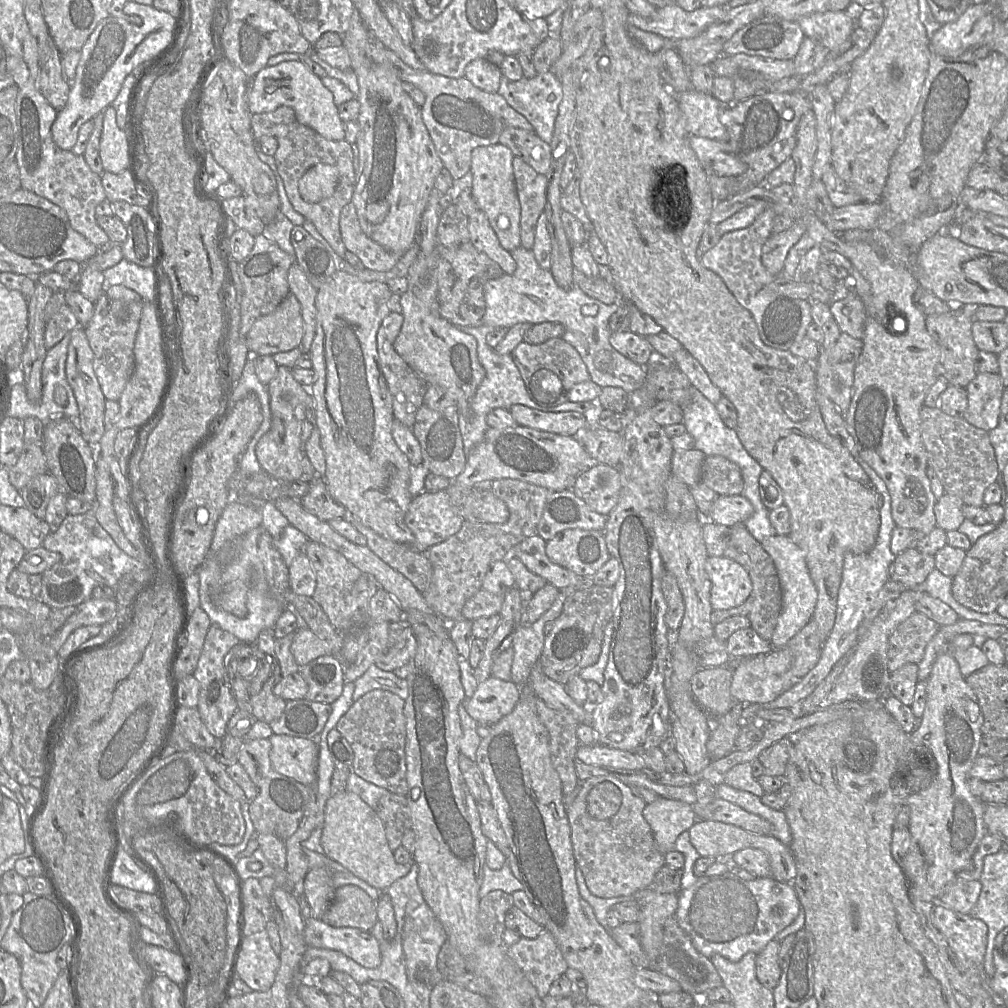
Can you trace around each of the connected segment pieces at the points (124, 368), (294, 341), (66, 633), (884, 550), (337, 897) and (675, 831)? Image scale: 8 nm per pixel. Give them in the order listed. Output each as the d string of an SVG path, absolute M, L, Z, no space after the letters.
M102 294L95 302L93 317L84 328L94 354L93 369L107 400L120 399L134 371L134 343L143 305L144 302L125 302Z
M289 293L270 314L258 318L246 336L252 355L271 355L299 348L304 334L302 308Z
M91 598L76 606L75 612L53 636L48 638L48 642L58 652L76 629L89 625L102 626L112 620L115 614L115 600Z
M856 456L857 461L877 491L882 496L883 503L880 509L880 528L878 537L874 547L866 553L854 554L847 552L844 555L842 580L838 592L837 609L834 626L823 642L820 659L816 665L800 680L775 700L764 704L746 704L744 705L744 722L746 720L754 720L756 708L762 707L765 709L797 708L799 703L804 700L813 690L828 676L834 665L847 653L850 653L856 646L859 635L860 626L868 614L879 606L881 603L881 589L889 580L889 566L895 560L896 555L891 551L891 538L896 524L892 517L891 497L887 486L883 479L875 472L875 470L865 461L863 463Z
M341 886L335 890L334 898L321 920L332 927L352 927L371 932L378 921L377 902L357 886Z
M665 797L646 804L643 817L650 825L656 847L661 853L674 850L677 837L696 822L691 804Z

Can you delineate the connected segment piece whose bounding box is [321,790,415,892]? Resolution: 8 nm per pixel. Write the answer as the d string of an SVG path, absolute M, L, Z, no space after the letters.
M345 790L331 795L325 805L321 845L324 854L381 892L405 877L415 862L398 864L390 849L382 821L361 797Z

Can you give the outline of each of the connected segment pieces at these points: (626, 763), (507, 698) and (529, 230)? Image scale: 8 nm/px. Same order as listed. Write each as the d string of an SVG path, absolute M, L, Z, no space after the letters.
M598 743L580 745L577 749L576 758L578 761L589 765L622 768L626 770L646 768L644 757L641 754L610 748Z
M490 676L477 688L471 698L465 699L469 715L478 723L496 724L513 711L520 699L520 686Z
M514 156L512 166L521 208L520 246L531 250L535 239L536 224L547 201L548 177L536 173L519 157Z

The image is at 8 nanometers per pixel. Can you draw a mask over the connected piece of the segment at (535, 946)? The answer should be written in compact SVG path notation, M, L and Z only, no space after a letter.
M547 930L535 939L521 937L506 951L542 999L549 994L552 982L568 969L554 937Z

